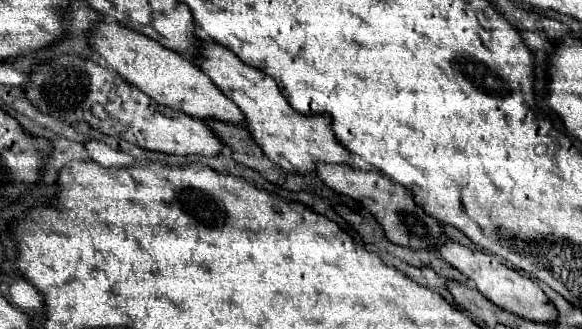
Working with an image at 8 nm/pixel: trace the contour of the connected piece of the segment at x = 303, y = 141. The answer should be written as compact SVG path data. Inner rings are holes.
M203 41L199 67L215 83L219 83L219 89L231 101L239 105L255 143L273 163L281 165L291 173L313 173L317 169L317 163L333 163L333 165L349 163L349 151L335 139L331 117L327 113L317 113L309 117L297 113L289 105L289 101L281 95L273 77L267 77L265 73L261 73L251 65L245 65L227 47L221 47L213 41Z

